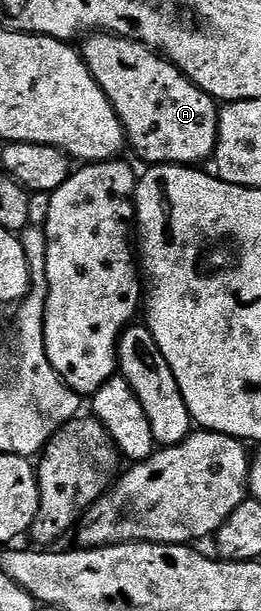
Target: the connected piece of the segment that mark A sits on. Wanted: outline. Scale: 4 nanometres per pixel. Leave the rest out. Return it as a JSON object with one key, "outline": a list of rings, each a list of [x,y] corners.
{"outline":[[[108,33],[90,34],[85,41],[79,54],[125,127],[131,151],[133,147],[149,165],[201,165],[204,159],[214,158],[219,107],[208,93],[200,91],[168,59],[143,43]]]}

